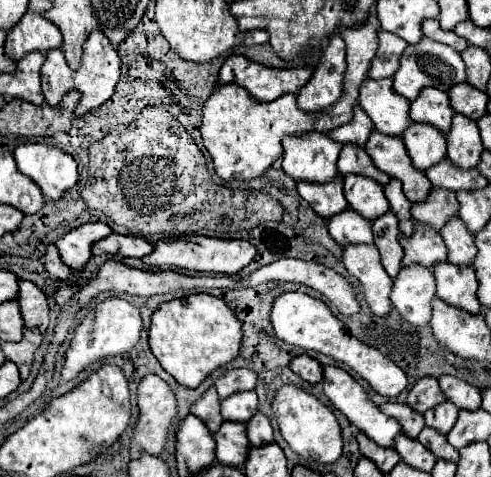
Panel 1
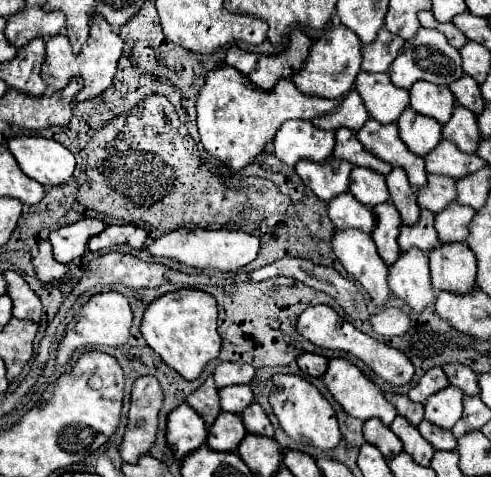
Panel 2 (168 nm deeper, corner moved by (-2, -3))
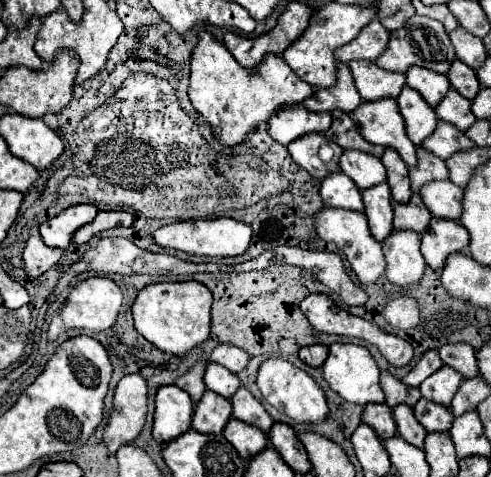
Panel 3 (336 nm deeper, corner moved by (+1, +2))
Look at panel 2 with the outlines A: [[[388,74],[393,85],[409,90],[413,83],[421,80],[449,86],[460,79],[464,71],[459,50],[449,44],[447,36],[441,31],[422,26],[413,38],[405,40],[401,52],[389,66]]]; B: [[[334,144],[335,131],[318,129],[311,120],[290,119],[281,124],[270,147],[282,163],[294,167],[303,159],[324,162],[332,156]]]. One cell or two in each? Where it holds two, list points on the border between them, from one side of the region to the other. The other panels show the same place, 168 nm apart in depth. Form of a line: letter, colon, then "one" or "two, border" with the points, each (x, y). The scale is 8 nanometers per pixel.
A: one
B: one

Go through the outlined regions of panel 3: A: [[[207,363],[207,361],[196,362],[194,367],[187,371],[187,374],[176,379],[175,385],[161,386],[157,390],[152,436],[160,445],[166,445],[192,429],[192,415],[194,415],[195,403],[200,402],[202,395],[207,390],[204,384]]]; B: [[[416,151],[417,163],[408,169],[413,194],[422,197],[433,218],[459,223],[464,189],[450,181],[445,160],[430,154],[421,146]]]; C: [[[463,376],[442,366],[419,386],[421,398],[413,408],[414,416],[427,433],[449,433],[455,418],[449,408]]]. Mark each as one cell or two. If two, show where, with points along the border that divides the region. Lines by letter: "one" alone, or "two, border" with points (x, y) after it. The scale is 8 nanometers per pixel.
A: two, border (174, 385), (182, 389), (194, 403)
B: two, border (449, 179), (430, 181), (421, 188), (419, 194)
C: two, border (421, 398), (423, 397), (435, 404), (448, 407)

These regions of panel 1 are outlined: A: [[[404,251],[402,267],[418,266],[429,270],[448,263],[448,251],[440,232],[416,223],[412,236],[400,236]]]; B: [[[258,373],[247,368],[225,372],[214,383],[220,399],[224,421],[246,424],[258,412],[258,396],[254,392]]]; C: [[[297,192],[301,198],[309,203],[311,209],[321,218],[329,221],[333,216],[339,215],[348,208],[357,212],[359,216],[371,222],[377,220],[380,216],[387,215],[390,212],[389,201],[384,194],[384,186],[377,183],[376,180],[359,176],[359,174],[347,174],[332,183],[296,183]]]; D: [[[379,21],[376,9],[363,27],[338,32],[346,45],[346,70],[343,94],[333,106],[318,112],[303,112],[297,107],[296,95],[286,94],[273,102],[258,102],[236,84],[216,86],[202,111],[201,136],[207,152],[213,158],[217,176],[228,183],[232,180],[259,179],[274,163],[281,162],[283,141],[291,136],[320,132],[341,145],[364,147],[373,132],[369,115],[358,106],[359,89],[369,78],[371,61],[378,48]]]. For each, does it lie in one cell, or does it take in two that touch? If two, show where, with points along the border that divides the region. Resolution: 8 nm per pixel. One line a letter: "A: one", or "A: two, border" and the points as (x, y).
A: one
B: two, border (253, 391), (237, 391), (220, 401)
C: two, border (341, 178), (343, 195), (349, 207)
D: two, border (357, 105), (353, 109), (352, 117), (346, 123), (331, 129), (326, 135)

